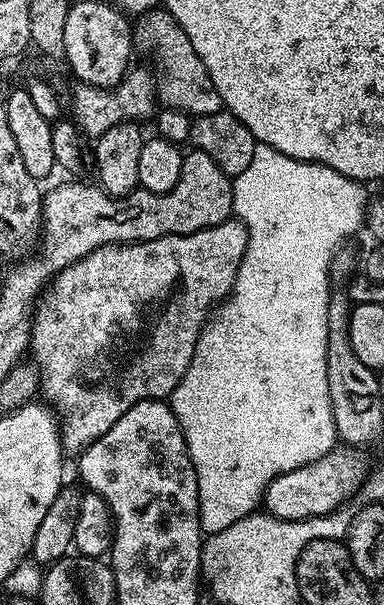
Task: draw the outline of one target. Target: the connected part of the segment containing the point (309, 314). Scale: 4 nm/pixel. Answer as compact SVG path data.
M256 144L253 159L245 171L233 178L231 187L231 207L234 216L243 222L247 229L247 246L245 255L239 264L239 270L231 290L225 300L210 314L209 320L199 332L199 338L193 351L193 359L179 381L178 387L171 393L169 404L175 412L175 418L183 429L183 437L187 440L187 454L197 475L197 491L199 492L199 527L204 534L210 535L223 531L237 523L237 519L247 517L260 508L264 500L267 485L274 477L293 471L310 461L322 461L327 453L337 444L333 411L329 399L329 379L327 378L327 299L329 288L329 268L337 255L339 243L346 233L355 233L365 221L366 195L364 186L352 177L333 171L333 167L319 165L316 161L298 161L289 155L281 155L268 145Z

